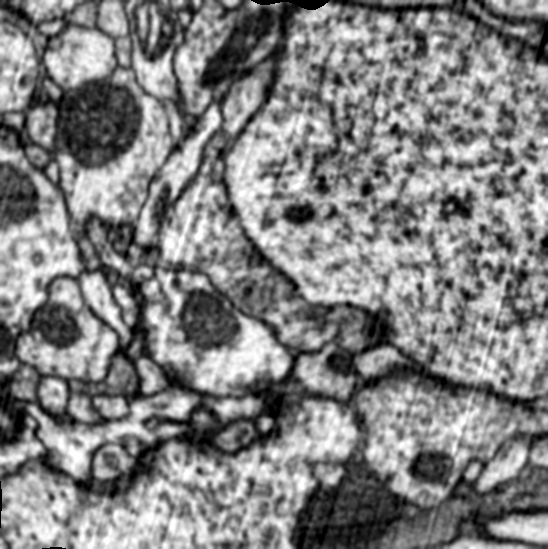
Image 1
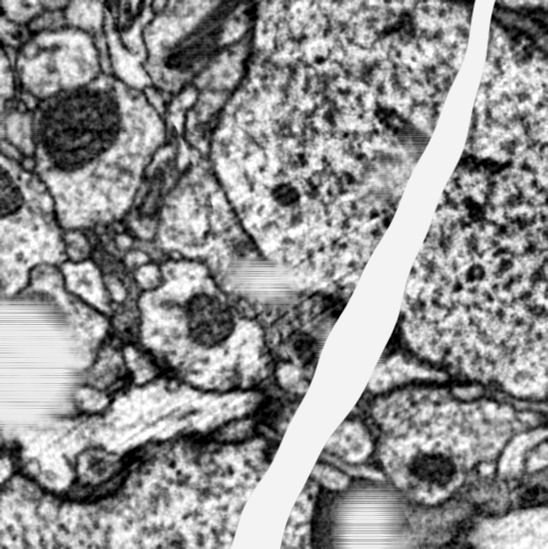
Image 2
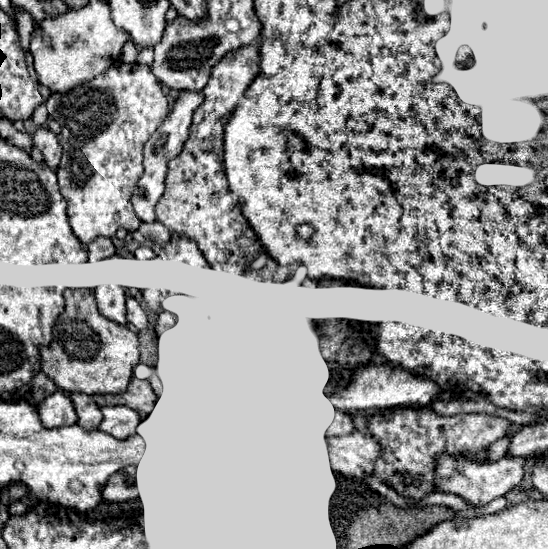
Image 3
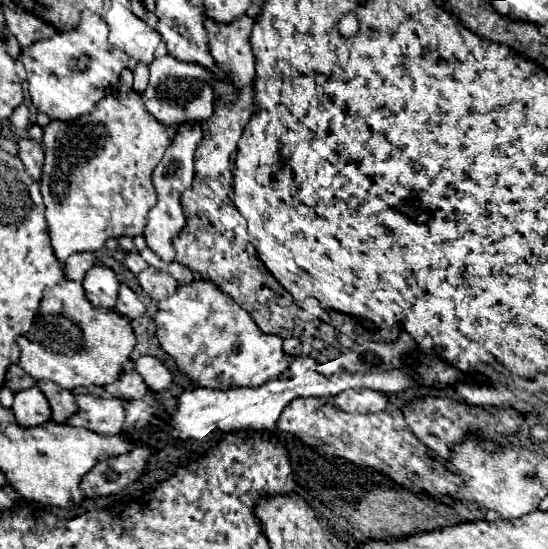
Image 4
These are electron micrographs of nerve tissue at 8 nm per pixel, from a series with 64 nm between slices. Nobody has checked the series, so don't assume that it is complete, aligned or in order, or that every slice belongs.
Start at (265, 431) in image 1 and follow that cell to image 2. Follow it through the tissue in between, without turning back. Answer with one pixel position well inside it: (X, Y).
(367, 472)

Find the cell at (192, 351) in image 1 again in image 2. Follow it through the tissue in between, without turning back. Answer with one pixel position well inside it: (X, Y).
(197, 338)

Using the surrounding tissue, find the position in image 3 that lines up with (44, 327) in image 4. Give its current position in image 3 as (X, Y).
(66, 334)

